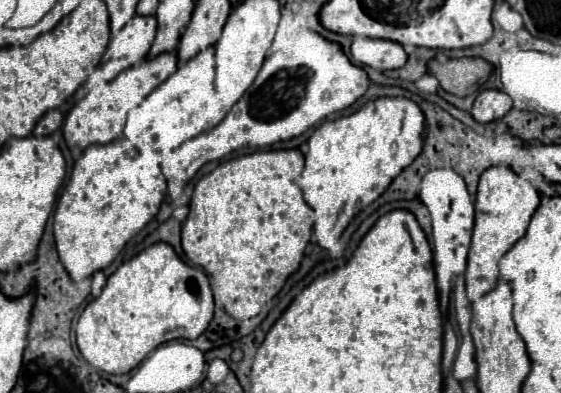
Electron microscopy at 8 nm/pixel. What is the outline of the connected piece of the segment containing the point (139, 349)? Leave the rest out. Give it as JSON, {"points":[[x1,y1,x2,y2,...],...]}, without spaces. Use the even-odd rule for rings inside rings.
{"points":[[154,243,120,265,108,277,102,295,88,303,76,325,76,345,82,357,102,373,122,375,138,369,146,359,156,361,156,349,162,343,200,337,212,315,214,297,206,273,186,265,168,243]]}

